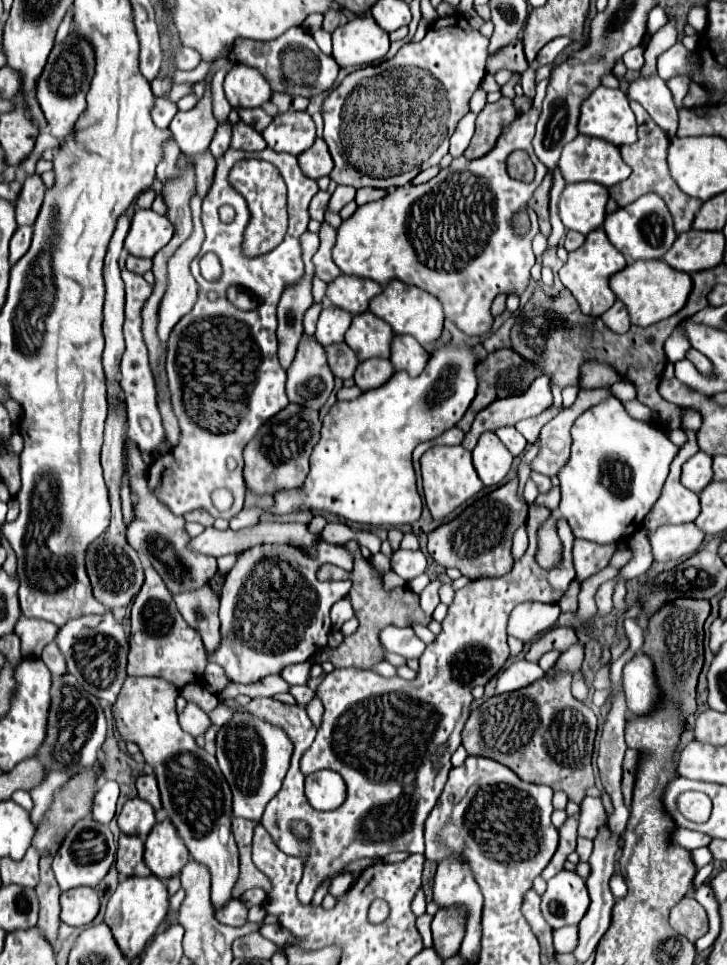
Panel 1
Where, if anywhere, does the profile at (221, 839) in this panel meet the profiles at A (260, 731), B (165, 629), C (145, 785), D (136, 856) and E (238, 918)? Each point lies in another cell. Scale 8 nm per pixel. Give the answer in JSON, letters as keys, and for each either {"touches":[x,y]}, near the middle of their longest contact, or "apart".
{"A":{"touches":[227,783]},"B":{"touches":[156,677]},"C":{"touches":[158,789]},"D":"apart","E":{"touches":[224,903]}}

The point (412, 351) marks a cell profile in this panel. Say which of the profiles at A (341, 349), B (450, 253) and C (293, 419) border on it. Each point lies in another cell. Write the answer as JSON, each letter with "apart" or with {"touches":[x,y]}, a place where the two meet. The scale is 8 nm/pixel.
{"A":"apart","B":"apart","C":"apart"}

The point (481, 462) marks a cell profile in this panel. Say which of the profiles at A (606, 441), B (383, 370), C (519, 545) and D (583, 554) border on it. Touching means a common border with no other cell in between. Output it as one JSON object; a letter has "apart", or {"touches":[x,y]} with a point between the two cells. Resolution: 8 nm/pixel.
{"A":"apart","B":"apart","C":"apart","D":"apart"}

